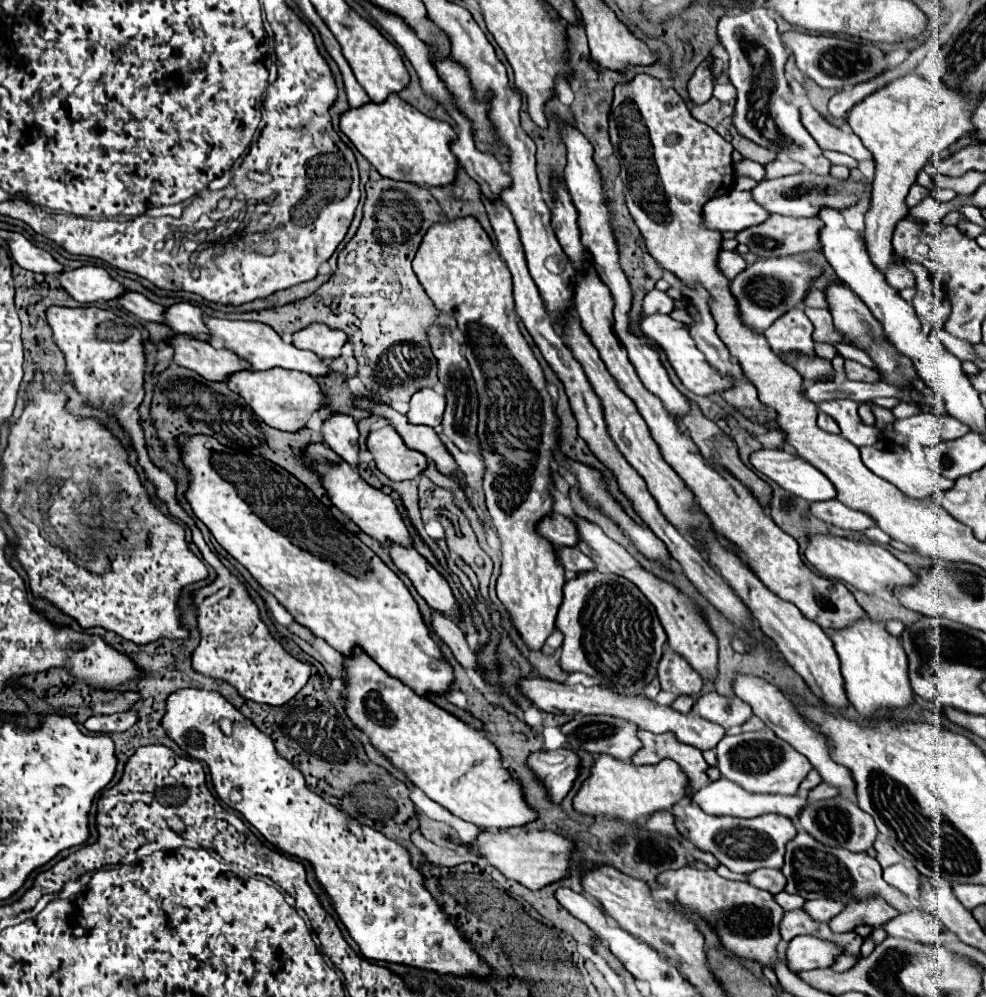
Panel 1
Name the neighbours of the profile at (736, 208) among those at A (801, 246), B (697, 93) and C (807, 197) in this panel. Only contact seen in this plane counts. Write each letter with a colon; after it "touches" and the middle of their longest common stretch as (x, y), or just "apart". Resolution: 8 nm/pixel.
A: touches (754, 225)
B: apart
C: touches (757, 202)

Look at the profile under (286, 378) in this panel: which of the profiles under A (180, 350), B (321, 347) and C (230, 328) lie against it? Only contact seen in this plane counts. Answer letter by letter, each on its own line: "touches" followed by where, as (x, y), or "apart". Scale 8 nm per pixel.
A: touches (237, 371)
B: apart
C: touches (285, 368)

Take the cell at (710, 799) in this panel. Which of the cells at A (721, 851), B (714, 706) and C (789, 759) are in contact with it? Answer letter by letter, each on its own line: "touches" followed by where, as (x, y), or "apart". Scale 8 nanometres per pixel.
A: touches (739, 816)
B: apart
C: touches (753, 792)

